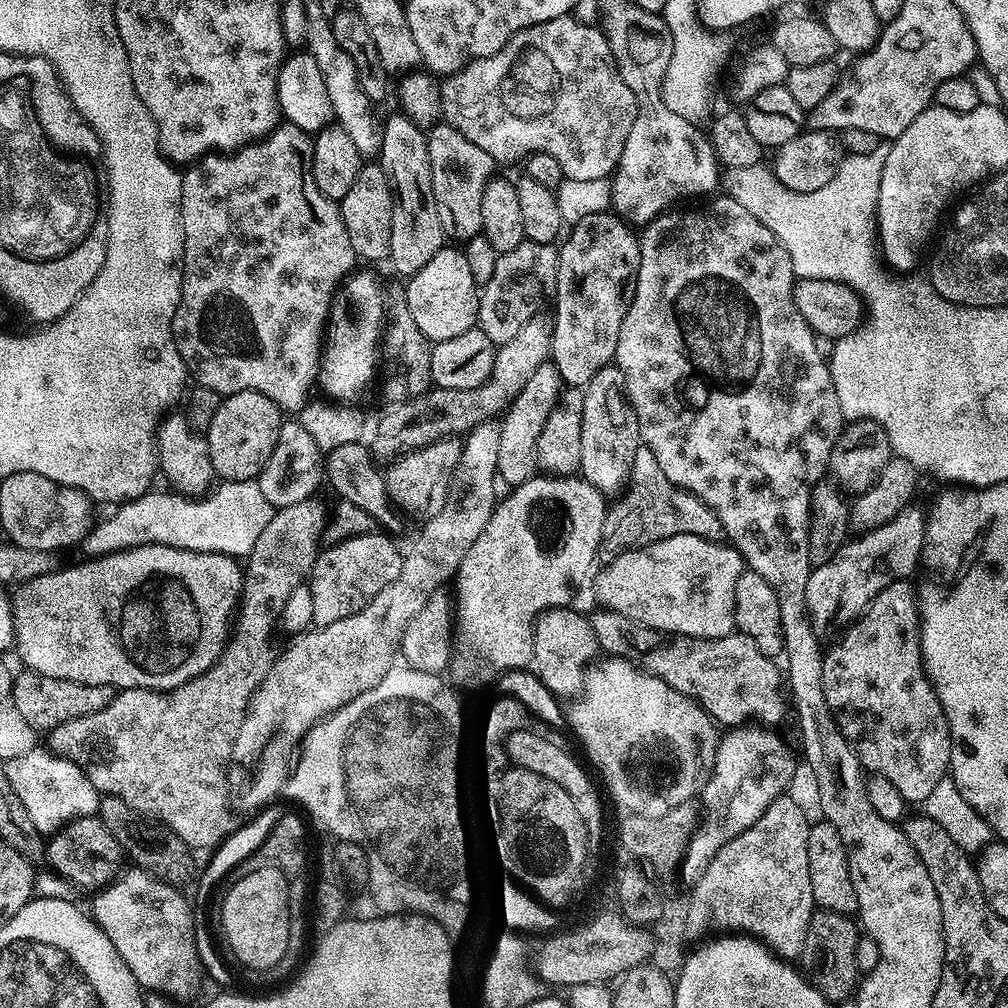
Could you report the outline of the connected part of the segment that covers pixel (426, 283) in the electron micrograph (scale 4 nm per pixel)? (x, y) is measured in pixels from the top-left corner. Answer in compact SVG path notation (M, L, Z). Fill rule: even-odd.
M459 247L440 248L438 254L422 266L422 270L407 277L406 284L408 289L404 292L404 300L408 303L407 319L411 327L418 329L429 342L458 338L458 334L466 334L466 330L477 327L476 315L480 305L478 285Z

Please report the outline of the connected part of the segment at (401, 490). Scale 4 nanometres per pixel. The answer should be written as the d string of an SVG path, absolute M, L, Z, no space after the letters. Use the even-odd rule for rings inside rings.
M449 438L391 461L384 476L389 501L401 513L409 512L410 515L417 516L417 521L423 522L434 518L434 514L438 514L446 506L448 488L452 485L452 475L458 466L461 447L459 439Z

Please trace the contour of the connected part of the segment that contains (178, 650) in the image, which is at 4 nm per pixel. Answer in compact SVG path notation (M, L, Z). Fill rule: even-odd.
M137 544L136 547L121 548L120 551L107 555L97 555L95 558L84 558L81 564L72 564L69 568L49 570L43 576L33 576L23 581L20 588L11 597L12 634L14 637L14 652L20 655L23 667L30 672L37 672L50 678L66 678L70 682L82 682L86 686L112 686L113 689L150 688L167 690L177 688L206 671L213 660L220 655L221 648L226 643L226 633L230 628L230 617L238 600L242 587L242 568L231 556L212 552L191 552L188 549L176 549L169 545Z

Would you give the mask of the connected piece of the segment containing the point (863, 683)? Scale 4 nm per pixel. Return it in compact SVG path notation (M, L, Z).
M911 579L895 580L893 584L886 586L886 590L879 592L868 603L862 615L857 616L851 624L843 629L842 635L844 637L832 649L829 647L824 653L822 690L826 690L826 702L838 722L846 742L850 742L854 754L858 754L862 767L871 775L886 778L886 782L892 783L893 786L898 786L898 791L902 793L902 798L907 800L909 805L920 806L923 805L926 798L930 798L931 792L934 791L934 786L938 786L938 782L942 782L949 775L952 763L952 735L950 734L950 726L948 725L942 702L938 698L938 694L932 685L932 680L924 668L924 655L920 649L920 602L917 585L912 583Z

